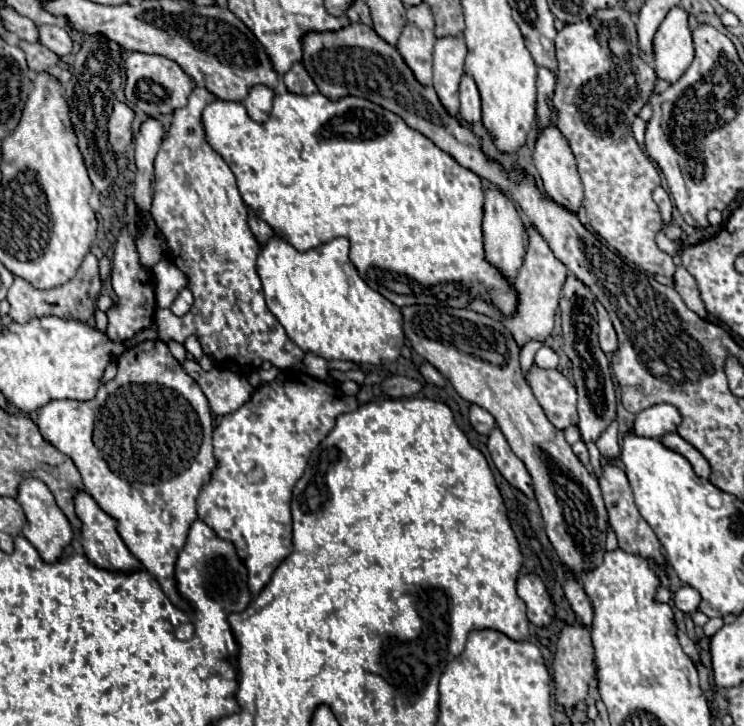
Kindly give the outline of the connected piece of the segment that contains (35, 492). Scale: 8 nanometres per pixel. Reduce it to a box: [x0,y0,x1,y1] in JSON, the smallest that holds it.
[17,479,75,563]

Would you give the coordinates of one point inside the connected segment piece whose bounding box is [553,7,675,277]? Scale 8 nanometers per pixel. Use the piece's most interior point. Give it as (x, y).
(599, 91)

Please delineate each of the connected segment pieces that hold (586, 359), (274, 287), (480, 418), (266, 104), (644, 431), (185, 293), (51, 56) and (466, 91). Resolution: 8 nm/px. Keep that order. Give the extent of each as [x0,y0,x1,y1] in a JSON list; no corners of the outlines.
[[561,275,617,441],[257,237,405,365],[469,405,495,435],[243,85,275,123],[633,405,681,439],[171,287,193,317],[19,41,61,73],[461,75,481,123]]

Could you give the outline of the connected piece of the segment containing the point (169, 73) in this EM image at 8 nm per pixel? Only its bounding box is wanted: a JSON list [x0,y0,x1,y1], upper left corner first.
[125,53,195,117]

